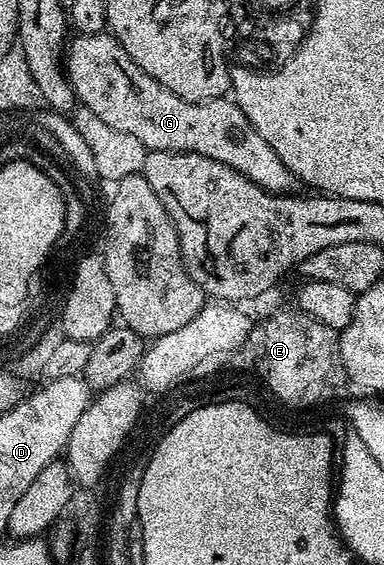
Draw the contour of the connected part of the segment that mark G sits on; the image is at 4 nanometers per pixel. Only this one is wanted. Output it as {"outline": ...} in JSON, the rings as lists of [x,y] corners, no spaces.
{"outline":[[[109,32],[78,36],[69,43],[64,54],[66,77],[69,78],[74,97],[87,106],[108,128],[136,136],[147,151],[179,150],[185,154],[208,156],[220,160],[236,172],[248,176],[269,194],[293,195],[299,189],[298,177],[272,152],[272,144],[252,128],[248,116],[229,97],[189,102],[161,86]]]}

